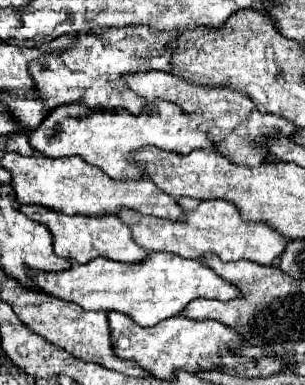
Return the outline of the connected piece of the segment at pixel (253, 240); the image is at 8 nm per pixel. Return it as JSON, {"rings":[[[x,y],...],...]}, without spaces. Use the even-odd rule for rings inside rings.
{"rings":[[[189,197],[175,199],[183,209],[183,221],[169,221],[161,217],[145,217],[133,209],[121,209],[117,217],[129,225],[133,241],[147,251],[167,251],[173,255],[181,255],[187,259],[199,259],[203,253],[215,253],[221,261],[253,261],[259,265],[273,265],[277,255],[285,249],[287,239],[277,235],[277,231],[265,227],[265,223],[241,223],[237,215],[237,207],[225,203],[221,199],[215,201],[199,201]]]}

